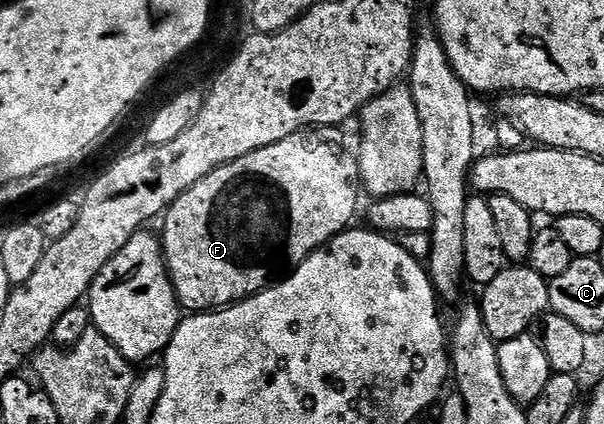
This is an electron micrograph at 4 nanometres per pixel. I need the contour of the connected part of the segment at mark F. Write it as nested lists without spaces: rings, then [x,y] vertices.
[[[312,127],[304,131],[298,131],[294,135],[284,137],[284,141],[276,141],[276,145],[268,145],[264,149],[256,149],[244,157],[240,157],[231,163],[225,163],[220,169],[208,173],[192,189],[188,189],[165,212],[166,224],[160,230],[160,238],[164,244],[166,267],[170,270],[170,279],[174,283],[174,292],[178,294],[179,304],[187,312],[205,313],[223,307],[229,307],[232,303],[238,303],[249,295],[259,295],[268,287],[281,283],[286,276],[324,244],[335,239],[351,226],[354,214],[358,211],[358,191],[360,192],[360,176],[358,173],[358,157],[352,150],[346,148],[346,139],[341,135],[338,127]]]

